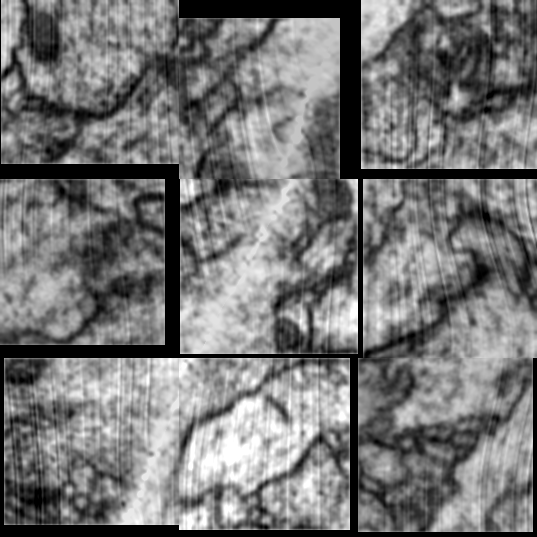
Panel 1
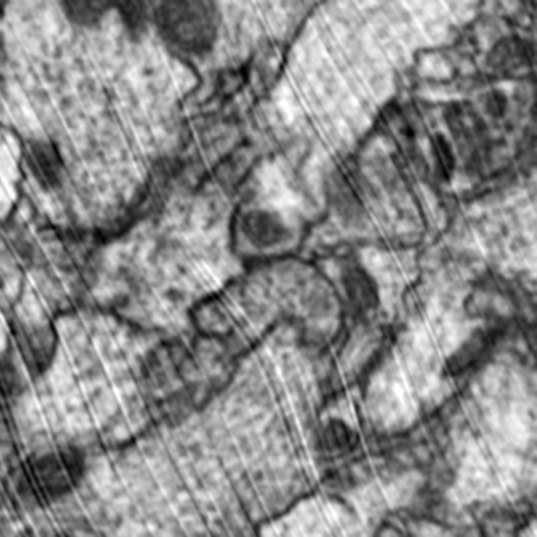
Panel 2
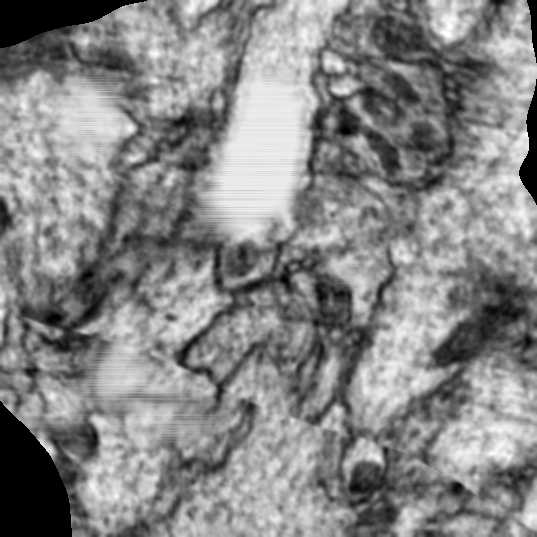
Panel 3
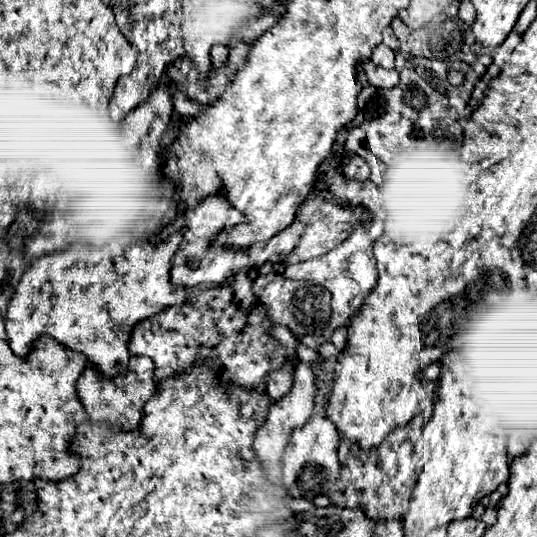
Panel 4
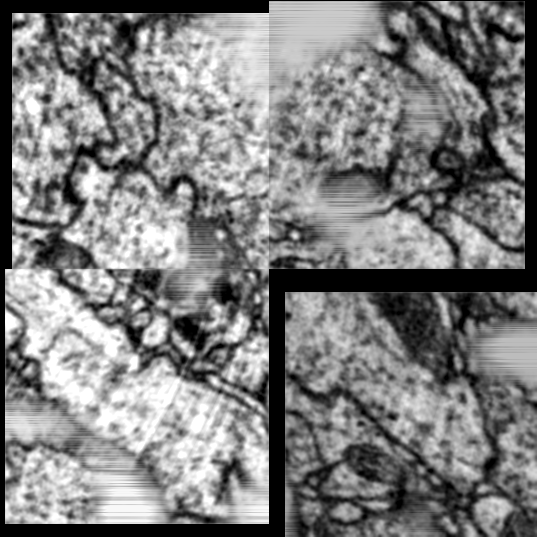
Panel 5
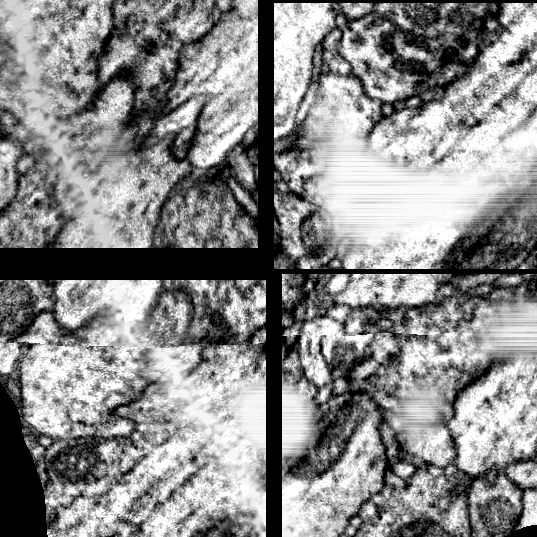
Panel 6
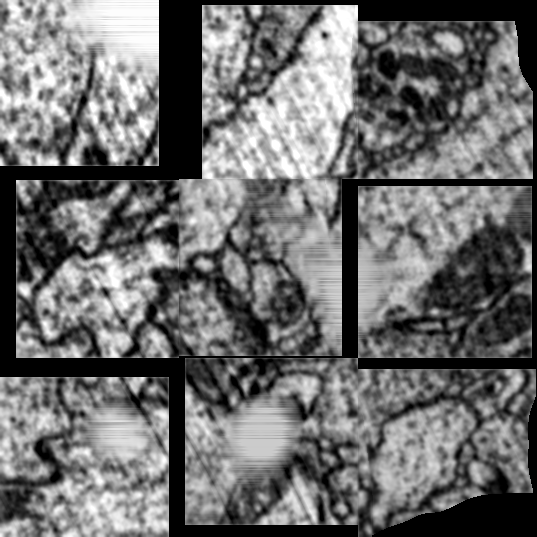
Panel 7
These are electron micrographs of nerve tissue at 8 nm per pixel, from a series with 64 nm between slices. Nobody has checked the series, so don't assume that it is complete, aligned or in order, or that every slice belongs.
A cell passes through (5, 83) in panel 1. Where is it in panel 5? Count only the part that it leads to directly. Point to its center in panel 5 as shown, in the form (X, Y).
(421, 201)

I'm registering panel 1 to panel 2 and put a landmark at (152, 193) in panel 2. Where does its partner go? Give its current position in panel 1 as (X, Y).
(141, 86)

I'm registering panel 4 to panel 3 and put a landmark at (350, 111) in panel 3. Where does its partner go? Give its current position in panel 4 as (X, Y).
(383, 100)

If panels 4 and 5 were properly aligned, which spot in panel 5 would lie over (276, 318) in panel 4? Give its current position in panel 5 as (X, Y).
(373, 493)

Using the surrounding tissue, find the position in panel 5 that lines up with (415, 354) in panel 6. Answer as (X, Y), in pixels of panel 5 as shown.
(526, 465)

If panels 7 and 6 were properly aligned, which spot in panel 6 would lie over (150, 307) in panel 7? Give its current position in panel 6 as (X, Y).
(149, 228)

